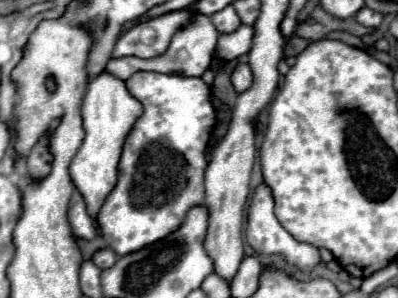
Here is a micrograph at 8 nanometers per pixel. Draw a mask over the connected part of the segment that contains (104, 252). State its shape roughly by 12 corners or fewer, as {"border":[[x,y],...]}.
{"border":[[100,249],[92,257],[100,269],[112,267],[118,259],[112,249]]}

